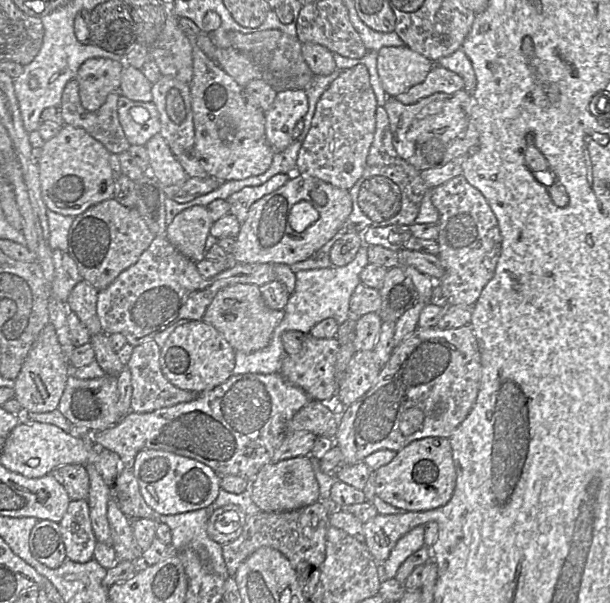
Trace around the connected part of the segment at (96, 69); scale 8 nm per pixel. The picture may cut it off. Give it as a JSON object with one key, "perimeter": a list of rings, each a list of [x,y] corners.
{"perimeter":[[[90,58],[77,72],[80,100],[83,108],[97,110],[112,92],[117,92],[125,64],[108,58]]]}

